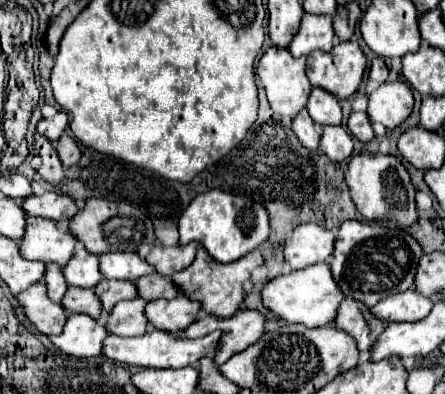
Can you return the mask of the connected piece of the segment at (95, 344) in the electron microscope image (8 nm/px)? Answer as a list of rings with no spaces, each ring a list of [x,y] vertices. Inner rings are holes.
[[[70,315],[66,327],[60,335],[50,337],[50,341],[66,355],[72,357],[96,357],[102,355],[104,339],[108,337],[106,325],[92,319],[90,315]]]

